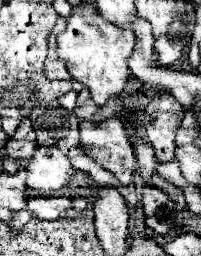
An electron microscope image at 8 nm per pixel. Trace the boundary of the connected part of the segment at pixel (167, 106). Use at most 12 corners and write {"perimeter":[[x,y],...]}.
{"perimeter":[[168,92],[144,110],[156,162],[174,158],[184,106]]}

